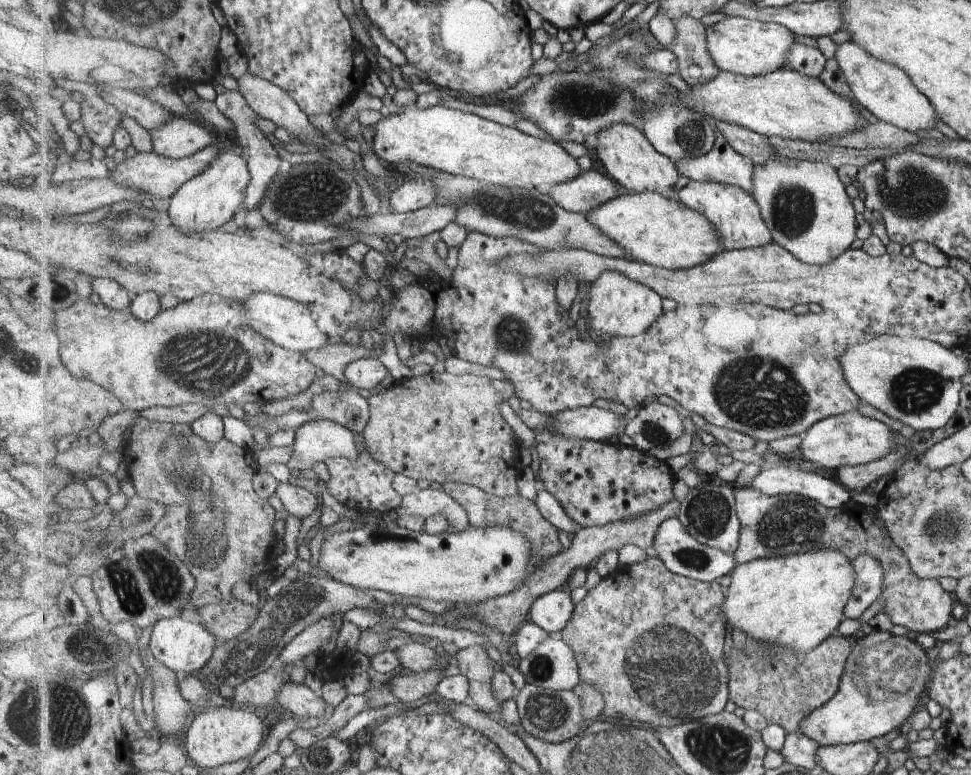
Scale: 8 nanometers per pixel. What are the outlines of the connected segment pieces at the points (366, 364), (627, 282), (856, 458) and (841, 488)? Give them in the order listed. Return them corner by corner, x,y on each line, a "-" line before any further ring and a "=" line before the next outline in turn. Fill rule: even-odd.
363,357
346,366
347,385
351,388
367,389
375,393
389,377
389,370
375,357
=
618,270
603,273
588,290
587,327
591,334
607,337
634,337
644,333
664,313
663,297
650,286
=
861,412
837,415
814,424
802,438
799,447
802,458
815,462
827,470
838,470
846,466
866,465
882,459
897,446
892,432
883,422
863,416
=
783,462
781,467
775,465
772,469
763,468
752,480
751,487
769,496
785,493
803,495
832,509
845,506
852,495
852,492
839,480
821,474
803,472
794,462

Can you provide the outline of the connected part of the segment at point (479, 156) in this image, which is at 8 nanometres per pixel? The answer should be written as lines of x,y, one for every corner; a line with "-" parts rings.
443,105
411,106
400,113
383,116
371,127
374,128
374,152
398,169
405,169
407,162
415,162
492,185
525,189
541,184
558,185
577,178
584,171
579,162
555,142
540,140
515,127

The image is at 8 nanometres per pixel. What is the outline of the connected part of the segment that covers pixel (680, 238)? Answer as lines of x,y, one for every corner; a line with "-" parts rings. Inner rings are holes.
645,191
644,193
621,194
621,196
592,210
586,217
609,238
612,238
627,252
631,253
633,260
664,269
692,269
704,265
719,253
727,251
726,246
722,243
722,236
718,228
714,222
710,221
710,218
707,218
707,215
701,214
698,210
693,210
677,197
666,197
658,192

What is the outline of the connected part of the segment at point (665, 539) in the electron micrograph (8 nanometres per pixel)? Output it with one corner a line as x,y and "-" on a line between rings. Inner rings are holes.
678,516
668,518
661,523
656,532
653,547
658,552
657,556
666,562
667,568
671,572
699,582
715,582
727,574
731,575
739,565
735,556
699,542
699,539
690,533
690,530
680,521

